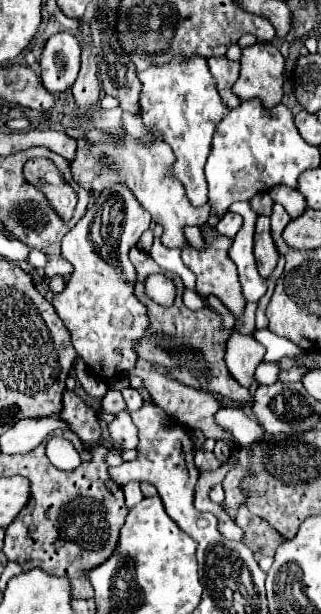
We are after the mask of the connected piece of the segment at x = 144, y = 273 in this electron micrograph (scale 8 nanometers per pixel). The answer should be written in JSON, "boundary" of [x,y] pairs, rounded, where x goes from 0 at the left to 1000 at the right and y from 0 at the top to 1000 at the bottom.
{"boundary":[[[414,401],[414,404],[408,404],[402,420],[408,420],[408,427],[414,427],[421,440],[427,440],[427,456],[439,459],[439,469],[445,469],[445,459],[452,459],[452,453],[458,453],[458,450],[489,446],[489,443],[520,446],[508,436],[495,436],[495,433],[489,433],[489,427],[483,427],[458,410],[433,407],[427,401]]]}

